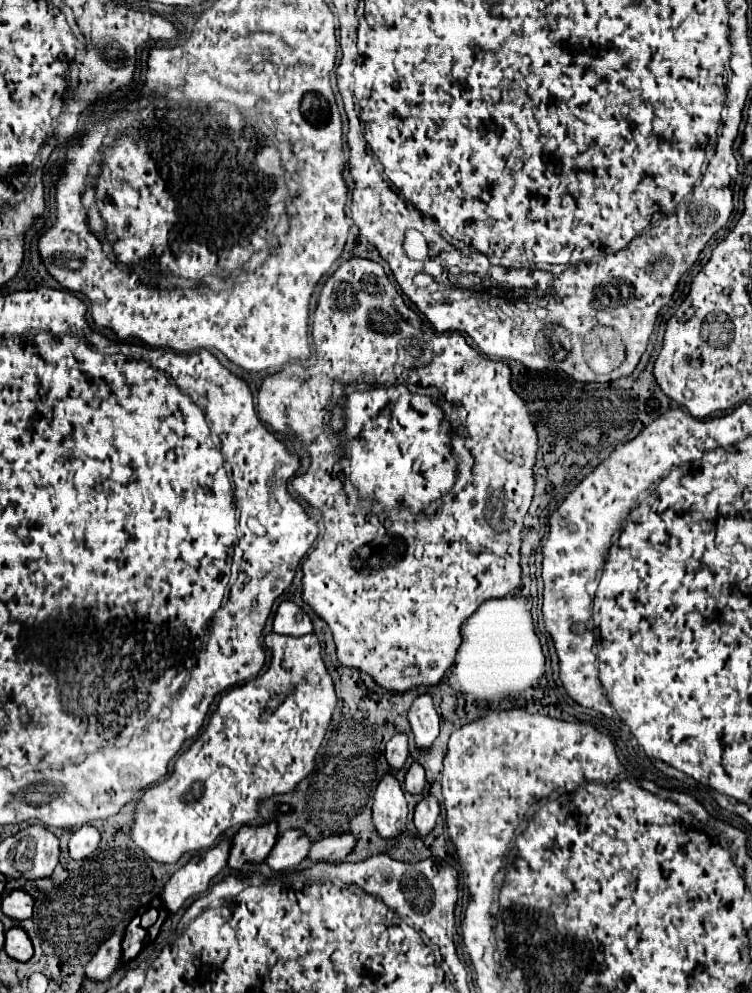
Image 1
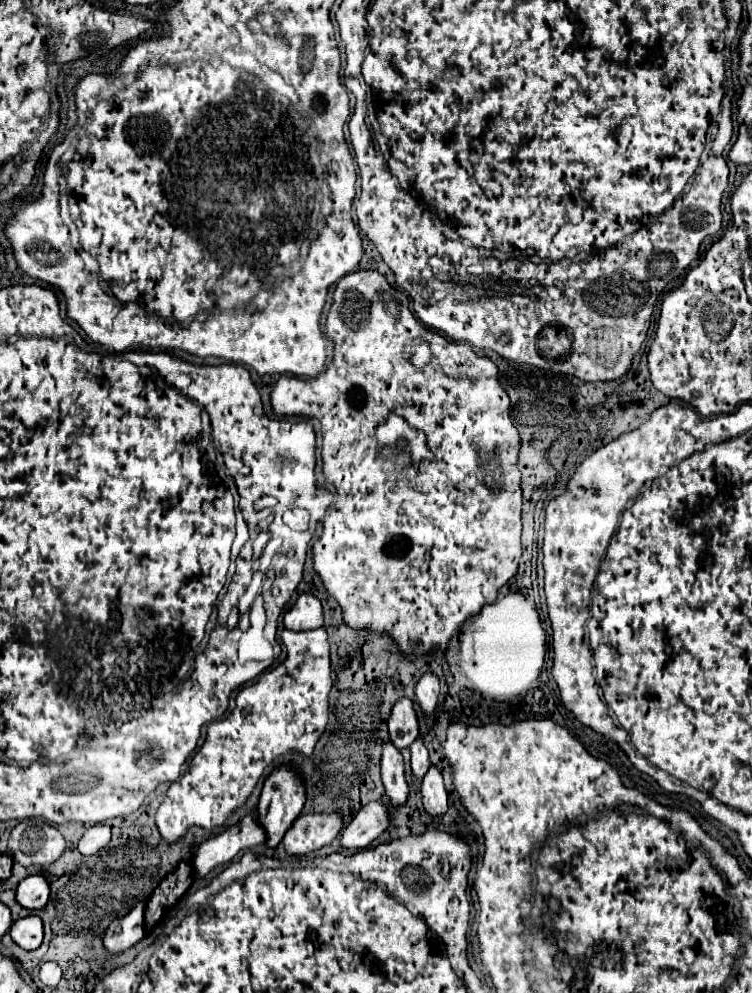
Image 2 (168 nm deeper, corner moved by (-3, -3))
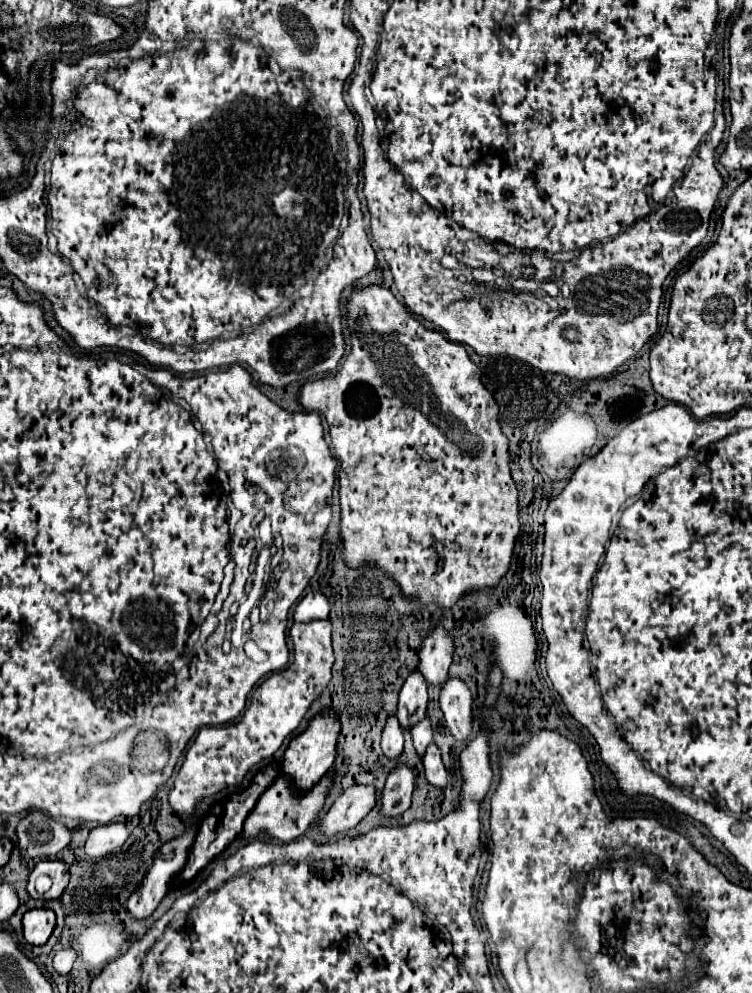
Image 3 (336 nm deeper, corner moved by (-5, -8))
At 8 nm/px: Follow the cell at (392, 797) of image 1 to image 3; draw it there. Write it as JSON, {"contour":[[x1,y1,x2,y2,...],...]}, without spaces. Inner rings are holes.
{"contour":[[389,715,383,727,383,739,381,749,389,759,395,759,403,751,403,731,395,715]]}

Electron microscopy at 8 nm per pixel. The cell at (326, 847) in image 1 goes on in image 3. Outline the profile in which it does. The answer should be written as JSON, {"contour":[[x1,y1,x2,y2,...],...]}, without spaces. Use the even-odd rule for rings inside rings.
{"contour":[[397,765,391,769,381,795,381,813,387,817,397,817,405,813,411,805,411,793,415,787,415,775,409,765]]}

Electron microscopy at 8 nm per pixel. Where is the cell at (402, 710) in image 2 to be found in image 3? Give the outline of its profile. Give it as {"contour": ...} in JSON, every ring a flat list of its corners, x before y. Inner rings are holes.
{"contour":[[413,671,409,673,409,677,401,687,395,715,401,727,409,729,423,719,425,709,427,709,427,681,423,681,423,675,419,671]]}

